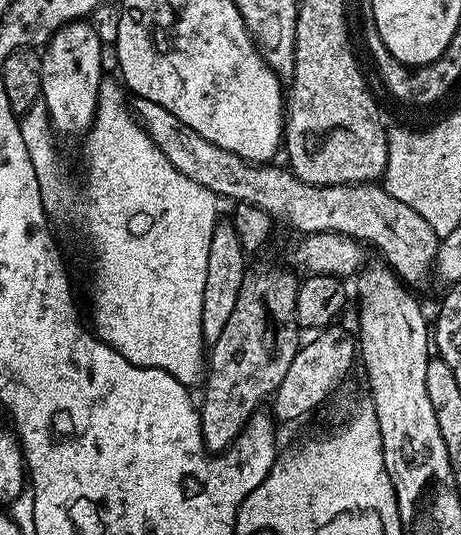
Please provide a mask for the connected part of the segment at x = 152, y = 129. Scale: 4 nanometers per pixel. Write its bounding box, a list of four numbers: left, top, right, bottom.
[130,97,441,285]

